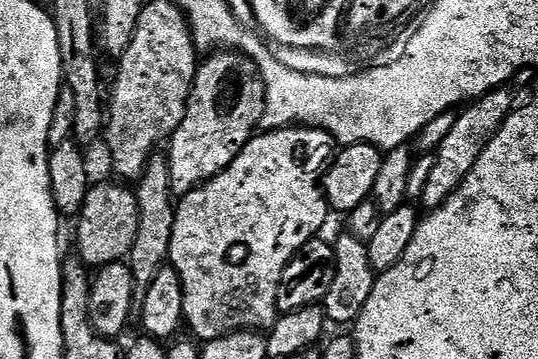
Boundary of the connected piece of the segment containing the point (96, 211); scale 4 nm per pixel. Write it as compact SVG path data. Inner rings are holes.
M92 184L85 195L83 210L79 213L79 250L77 256L84 265L98 267L113 261L130 258L133 239L137 239L139 208L134 192L126 184ZM127 188L127 189L126 189Z

